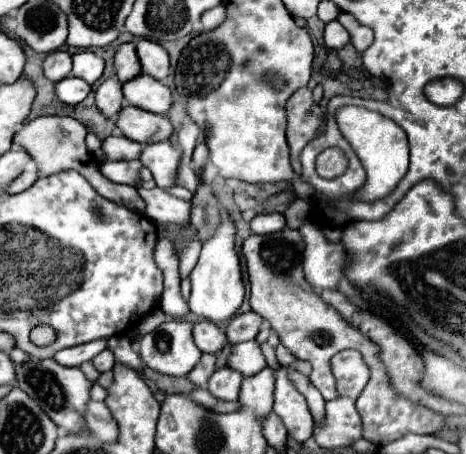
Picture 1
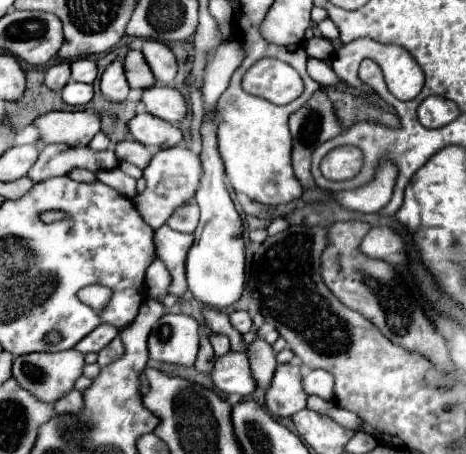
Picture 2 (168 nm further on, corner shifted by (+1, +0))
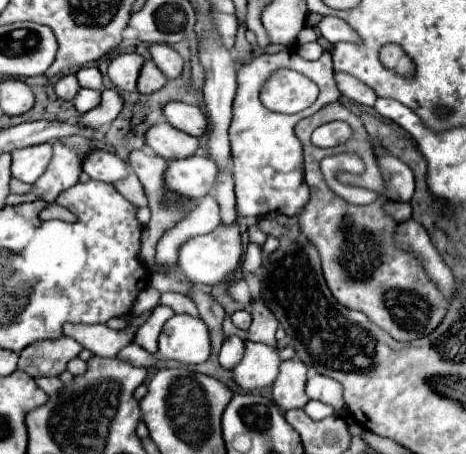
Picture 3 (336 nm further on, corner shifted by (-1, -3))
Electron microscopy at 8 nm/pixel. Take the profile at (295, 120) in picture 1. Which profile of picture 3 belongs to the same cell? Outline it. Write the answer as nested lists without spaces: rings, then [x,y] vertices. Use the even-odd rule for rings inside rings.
[[[334,101],[324,105],[318,113],[308,119],[302,119],[296,125],[296,137],[304,145],[304,175],[310,187],[310,201],[300,213],[300,231],[308,237],[310,243],[320,253],[324,279],[336,297],[336,301],[348,309],[362,311],[372,323],[390,333],[396,341],[412,341],[424,335],[430,335],[446,315],[446,301],[436,285],[426,277],[422,265],[410,255],[394,247],[392,233],[396,221],[390,219],[382,211],[384,197],[378,197],[370,205],[352,205],[342,197],[336,197],[322,179],[320,161],[324,155],[336,155],[342,151],[354,151],[362,157],[368,173],[366,189],[382,189],[382,177],[376,165],[376,157],[372,153],[372,141],[362,125],[362,121],[350,113],[342,103]],[[328,121],[346,121],[352,127],[352,137],[344,145],[336,145],[332,149],[314,147],[310,135],[316,127]]]

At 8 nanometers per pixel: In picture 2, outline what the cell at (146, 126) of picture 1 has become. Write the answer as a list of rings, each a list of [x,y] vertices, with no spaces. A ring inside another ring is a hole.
[[[138,114],[130,120],[130,134],[144,146],[158,146],[158,148],[172,148],[178,146],[184,136],[178,126],[156,118],[152,114]]]

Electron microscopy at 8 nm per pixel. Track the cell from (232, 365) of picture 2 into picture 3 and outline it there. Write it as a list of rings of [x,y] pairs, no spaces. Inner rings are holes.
[[[246,343],[242,361],[232,367],[232,379],[242,391],[256,391],[262,387],[270,387],[278,375],[280,357],[276,349],[264,343]]]

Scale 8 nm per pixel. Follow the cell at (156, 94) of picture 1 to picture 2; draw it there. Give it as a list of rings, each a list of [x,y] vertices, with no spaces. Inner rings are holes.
[[[160,86],[148,88],[148,90],[144,90],[142,102],[152,116],[158,116],[176,126],[184,120],[186,112],[188,112],[184,96],[176,88],[160,88]]]

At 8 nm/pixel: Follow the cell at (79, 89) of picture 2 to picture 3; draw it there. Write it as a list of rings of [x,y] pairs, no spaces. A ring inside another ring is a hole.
[[[80,89],[78,95],[76,95],[76,99],[74,99],[74,105],[76,105],[78,113],[90,111],[98,103],[100,103],[100,91],[96,91],[96,89]]]

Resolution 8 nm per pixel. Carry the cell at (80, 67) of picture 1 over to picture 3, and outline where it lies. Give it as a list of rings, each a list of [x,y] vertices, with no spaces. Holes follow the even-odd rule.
[[[82,67],[78,73],[78,83],[80,87],[88,87],[88,89],[100,89],[102,87],[102,75],[98,71],[98,67]]]

